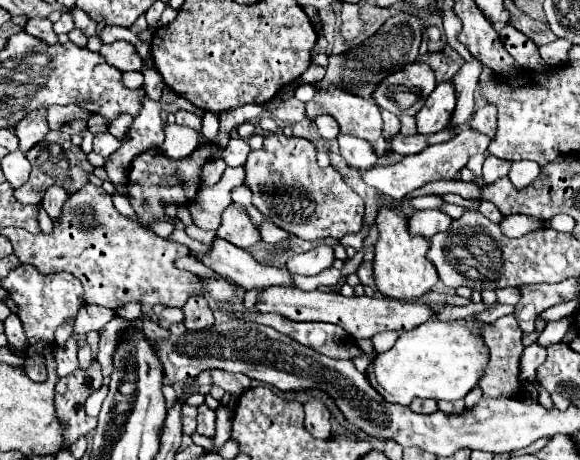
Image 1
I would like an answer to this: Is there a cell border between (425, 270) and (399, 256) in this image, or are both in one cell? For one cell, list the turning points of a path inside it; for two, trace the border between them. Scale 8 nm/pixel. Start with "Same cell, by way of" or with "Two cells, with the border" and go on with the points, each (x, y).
Same cell, by way of (412, 265)

